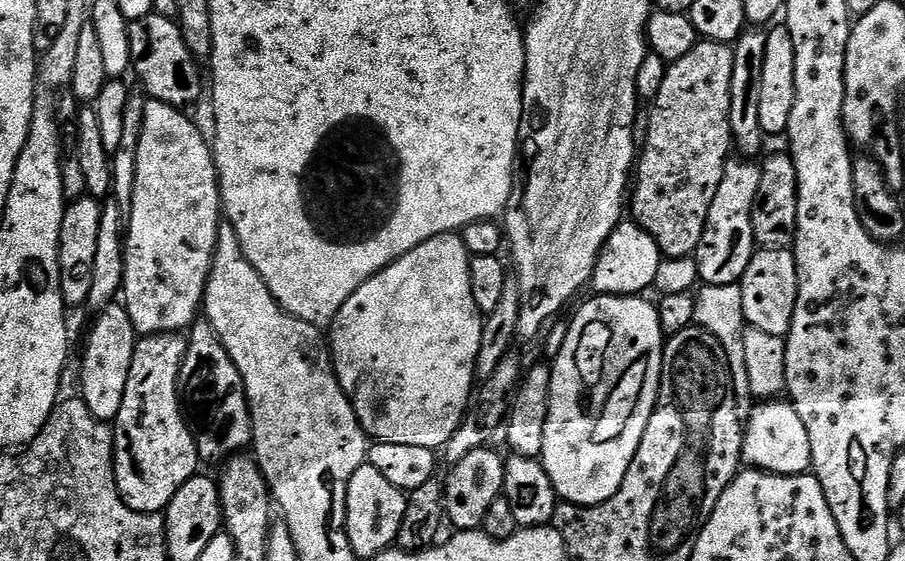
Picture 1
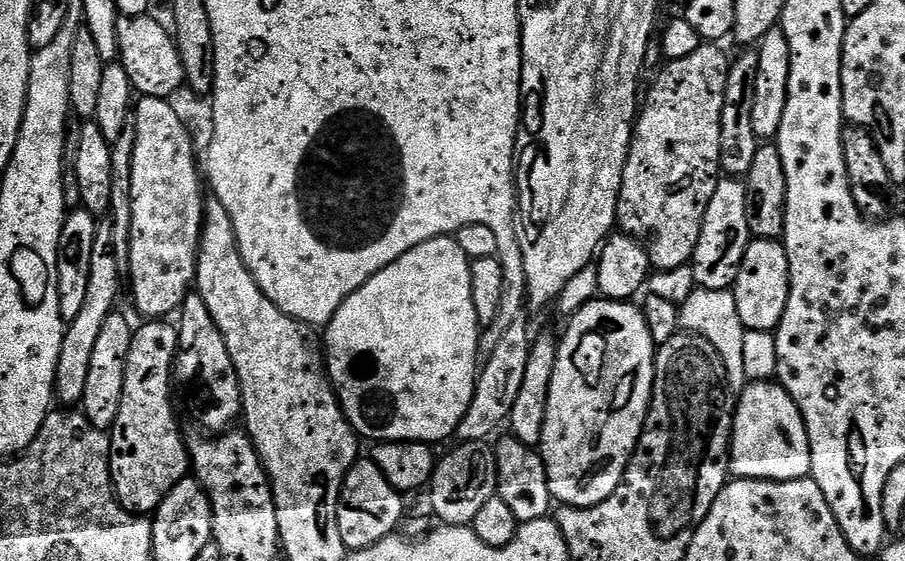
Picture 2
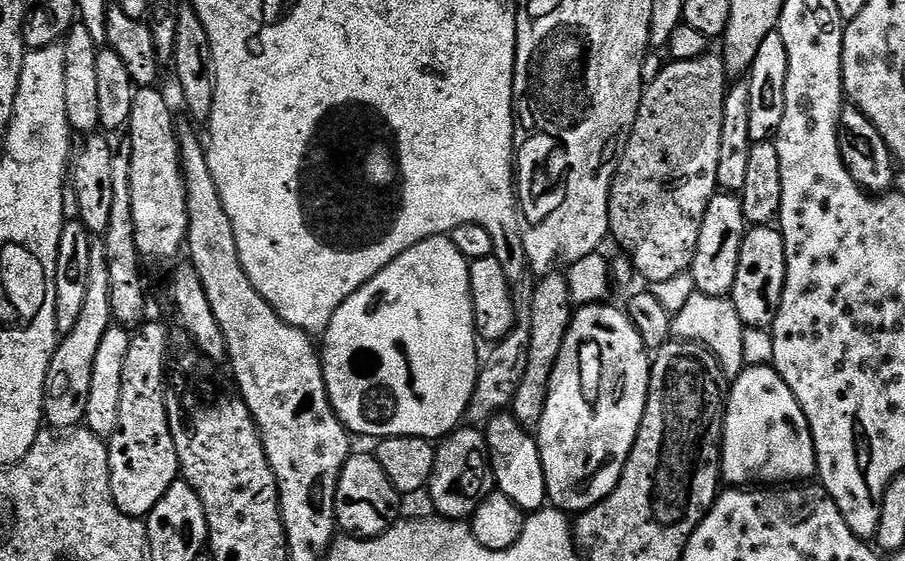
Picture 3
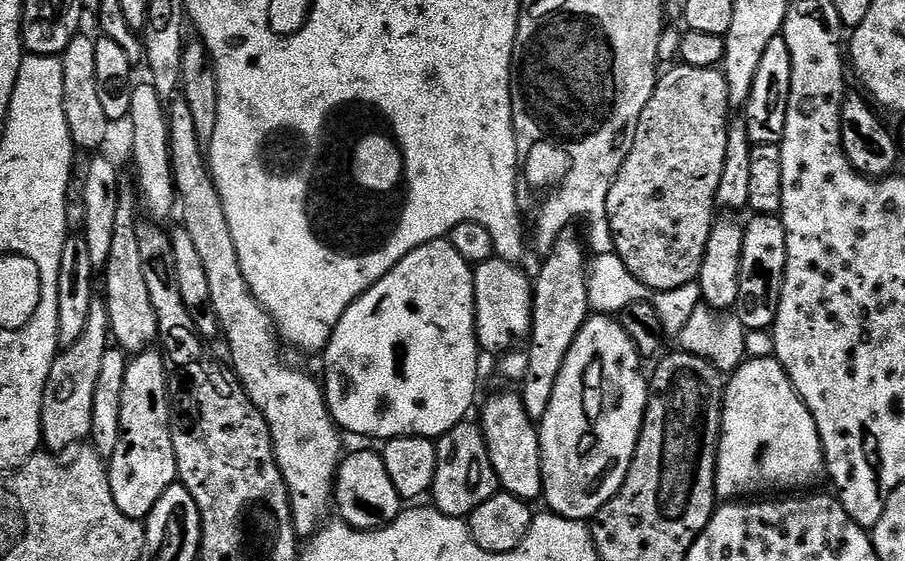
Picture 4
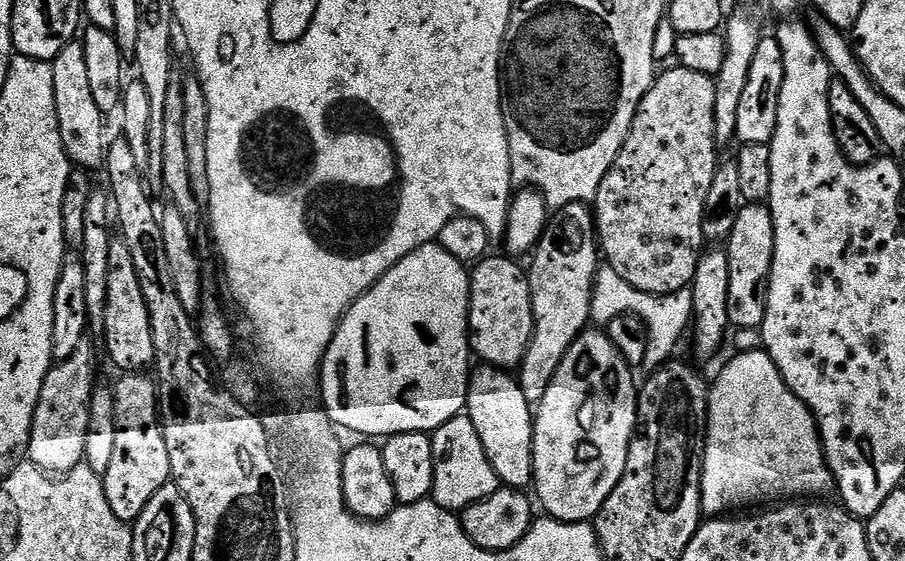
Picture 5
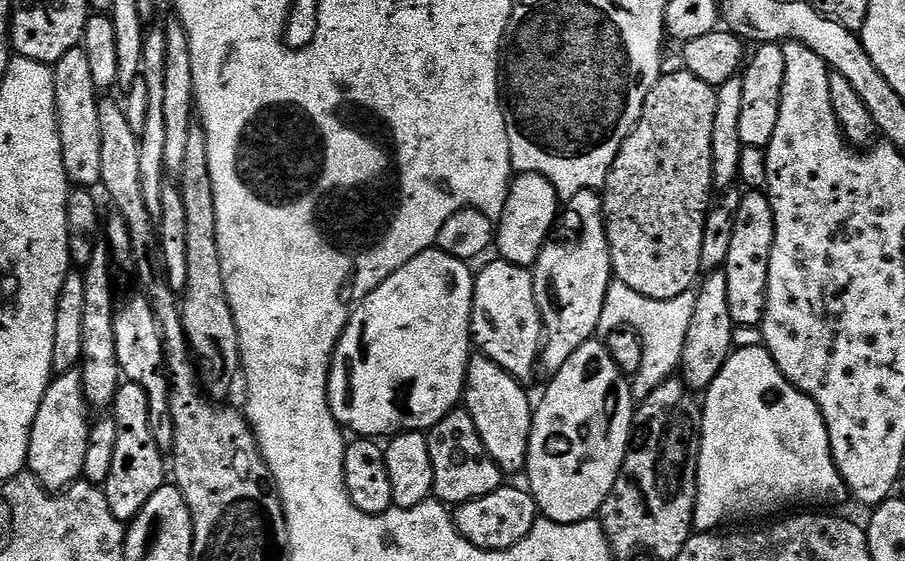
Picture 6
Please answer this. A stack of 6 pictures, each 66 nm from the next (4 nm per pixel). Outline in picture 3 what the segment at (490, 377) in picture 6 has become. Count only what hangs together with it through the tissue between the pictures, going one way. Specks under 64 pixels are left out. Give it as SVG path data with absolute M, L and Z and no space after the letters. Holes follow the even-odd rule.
M505 410L486 424L488 457L492 463L495 487L525 514L540 511L549 503L546 474L542 470L542 454L537 437L523 428L511 411Z

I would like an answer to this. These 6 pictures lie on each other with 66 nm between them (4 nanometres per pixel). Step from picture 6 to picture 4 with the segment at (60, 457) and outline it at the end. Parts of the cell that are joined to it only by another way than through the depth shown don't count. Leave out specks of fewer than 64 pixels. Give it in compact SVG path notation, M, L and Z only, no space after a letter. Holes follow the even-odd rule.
M96 298L92 301L85 328L78 342L74 342L57 355L56 361L50 366L50 374L46 378L40 415L40 435L43 447L49 453L64 454L60 452L66 451L67 448L75 449L77 445L91 437L94 390L102 368L102 358L109 347L107 306L103 299Z

